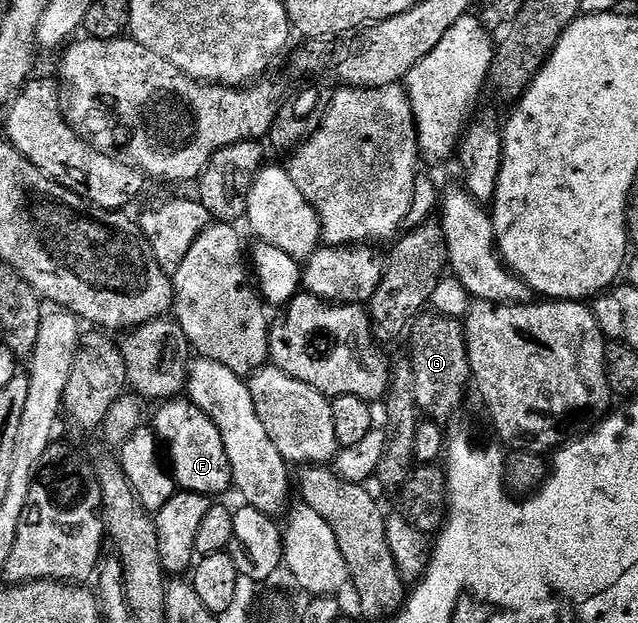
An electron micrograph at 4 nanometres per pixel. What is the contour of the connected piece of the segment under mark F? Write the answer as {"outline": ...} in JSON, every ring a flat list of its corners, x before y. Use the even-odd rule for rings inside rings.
{"outline":[[184,398,161,403,157,408,160,409,156,412,154,431,167,459,168,456,172,459,170,472,177,485,183,491,196,492,199,496,223,497,220,495,233,487,232,467,226,458,226,446,218,426,214,426,214,422,201,408]]}

